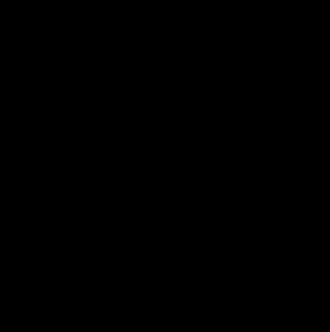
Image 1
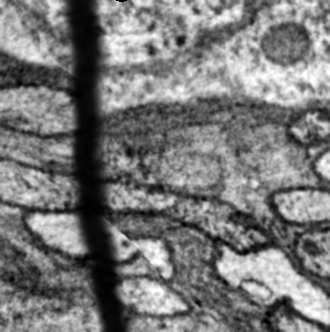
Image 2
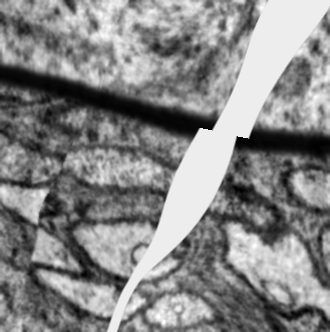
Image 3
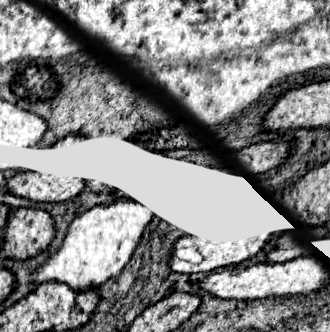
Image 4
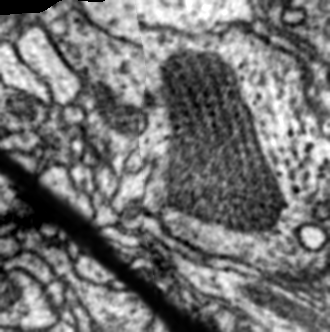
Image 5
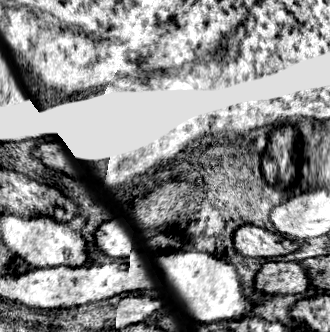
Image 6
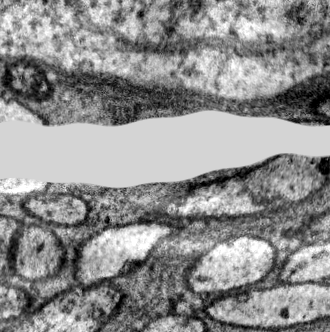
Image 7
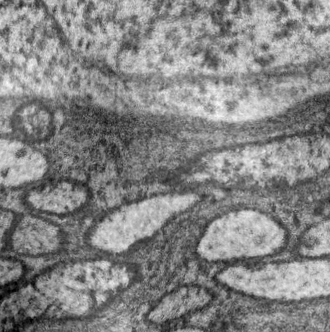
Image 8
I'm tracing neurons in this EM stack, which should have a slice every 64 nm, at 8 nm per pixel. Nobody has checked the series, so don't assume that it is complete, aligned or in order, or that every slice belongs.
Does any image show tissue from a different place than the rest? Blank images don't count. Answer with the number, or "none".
5

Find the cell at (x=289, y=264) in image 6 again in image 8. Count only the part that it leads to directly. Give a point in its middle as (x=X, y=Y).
(x=34, y=237)

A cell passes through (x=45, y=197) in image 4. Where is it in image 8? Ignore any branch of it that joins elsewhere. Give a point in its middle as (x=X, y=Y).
(x=64, y=197)

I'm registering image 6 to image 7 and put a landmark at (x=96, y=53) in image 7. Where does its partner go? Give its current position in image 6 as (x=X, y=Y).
(x=218, y=115)

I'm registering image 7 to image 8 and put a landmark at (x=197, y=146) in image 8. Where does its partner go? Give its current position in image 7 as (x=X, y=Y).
(x=207, y=180)

